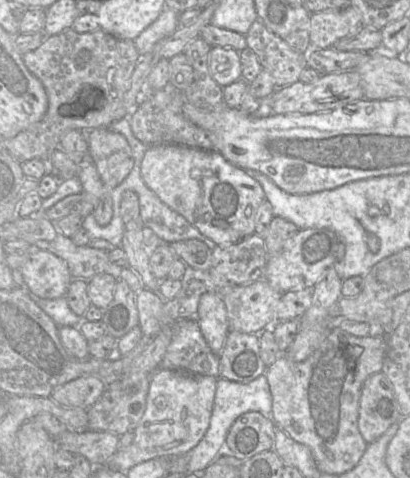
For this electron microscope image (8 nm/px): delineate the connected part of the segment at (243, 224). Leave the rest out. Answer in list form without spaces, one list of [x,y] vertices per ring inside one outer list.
[[[174,144],[154,145],[146,150],[140,170],[145,185],[162,202],[217,245],[231,245],[255,234],[258,209],[266,200],[264,190],[246,170],[229,162],[220,152]]]

